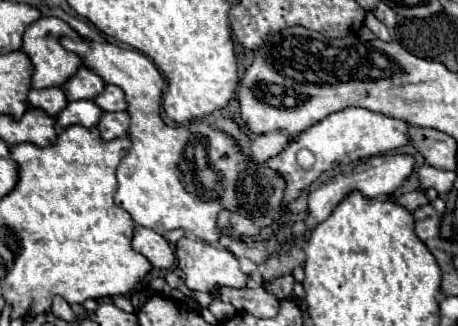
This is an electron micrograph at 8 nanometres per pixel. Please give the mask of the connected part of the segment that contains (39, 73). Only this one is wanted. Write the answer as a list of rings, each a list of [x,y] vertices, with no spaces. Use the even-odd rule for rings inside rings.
[[[38,18],[36,22],[32,22],[24,36],[22,36],[22,52],[30,58],[32,64],[32,78],[30,84],[32,88],[52,88],[52,86],[60,86],[62,82],[66,82],[66,78],[70,78],[70,74],[74,74],[74,70],[80,68],[80,58],[76,54],[66,52],[60,44],[58,38],[60,36],[78,36],[66,22],[62,22],[60,18]]]

